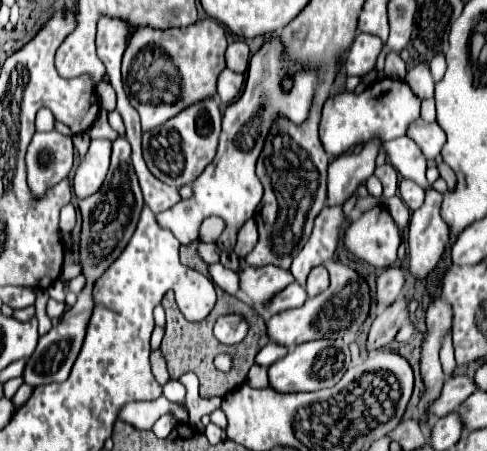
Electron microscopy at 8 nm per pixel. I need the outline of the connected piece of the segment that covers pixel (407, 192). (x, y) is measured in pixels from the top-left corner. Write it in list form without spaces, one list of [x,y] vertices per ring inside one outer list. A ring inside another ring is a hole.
[[[403,178],[403,180],[401,180],[401,184],[399,184],[399,192],[401,192],[403,202],[405,202],[411,210],[417,210],[417,208],[423,204],[425,190],[423,190],[419,184],[415,184],[415,182],[411,182],[411,180]]]

